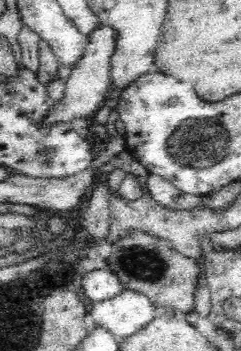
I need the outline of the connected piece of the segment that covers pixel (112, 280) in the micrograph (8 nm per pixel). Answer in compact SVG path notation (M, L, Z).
M108 266L87 272L82 277L81 282L86 298L94 303L110 300L123 291L120 279Z

